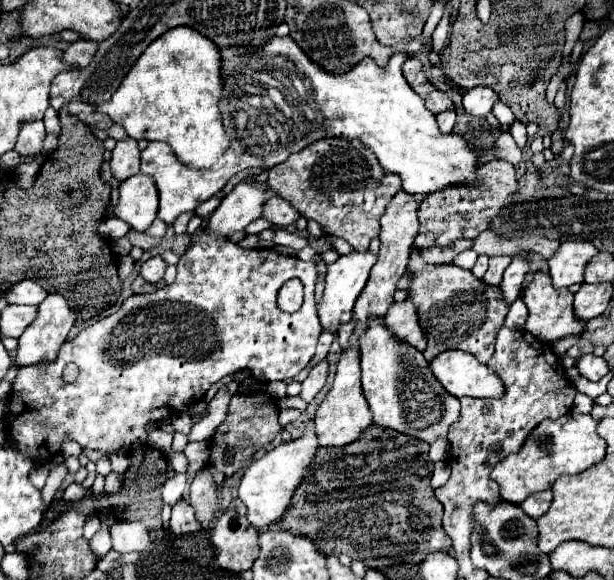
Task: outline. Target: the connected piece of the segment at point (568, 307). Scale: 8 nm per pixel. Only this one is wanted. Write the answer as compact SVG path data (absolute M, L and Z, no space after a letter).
M535 274L533 282L523 290L523 300L529 308L529 318L527 318L525 330L547 344L553 344L559 338L579 336L585 330L585 322L575 316L573 294L569 290L555 290L551 284L551 278L547 274Z

